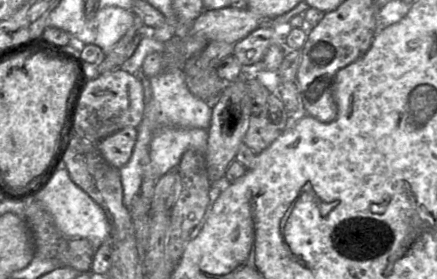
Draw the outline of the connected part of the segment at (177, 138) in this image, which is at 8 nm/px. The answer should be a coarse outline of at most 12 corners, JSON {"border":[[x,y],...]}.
{"border":[[205,129],[155,131],[150,159],[157,179],[177,170],[183,154],[205,154]]}

